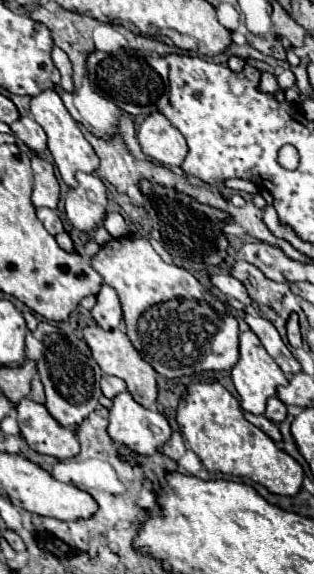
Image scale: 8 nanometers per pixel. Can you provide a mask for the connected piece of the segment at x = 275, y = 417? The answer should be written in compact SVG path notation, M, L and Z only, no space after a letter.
M273 396L273 398L269 398L269 402L267 402L265 416L267 416L271 422L279 424L279 422L283 422L285 416L287 416L287 406L285 406L277 396Z

